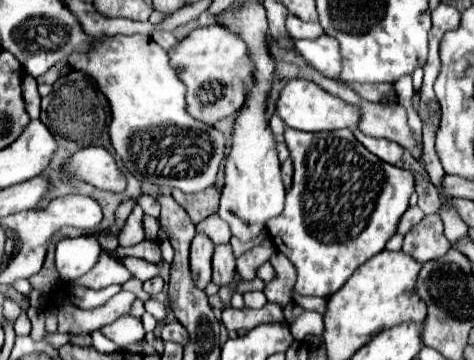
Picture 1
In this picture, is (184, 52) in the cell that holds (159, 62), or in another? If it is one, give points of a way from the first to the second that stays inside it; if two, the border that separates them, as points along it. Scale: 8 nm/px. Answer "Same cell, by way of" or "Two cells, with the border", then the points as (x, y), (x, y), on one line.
Two cells, with the border (169, 53), (172, 66), (178, 69), (180, 80), (184, 82), (187, 88), (186, 102), (188, 112), (194, 118), (215, 125)

